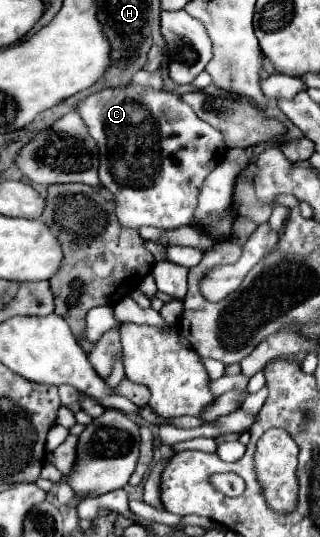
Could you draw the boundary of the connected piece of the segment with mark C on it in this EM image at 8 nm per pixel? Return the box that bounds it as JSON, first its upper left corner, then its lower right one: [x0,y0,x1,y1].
[78,84,226,230]

